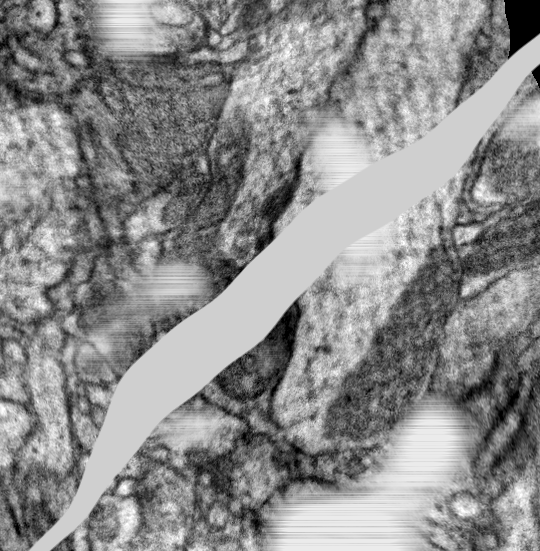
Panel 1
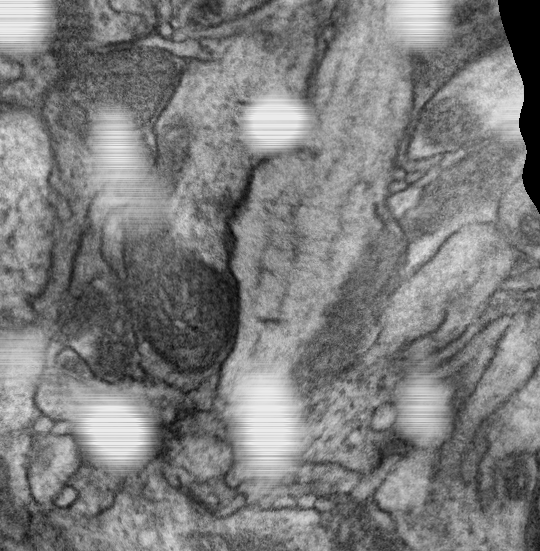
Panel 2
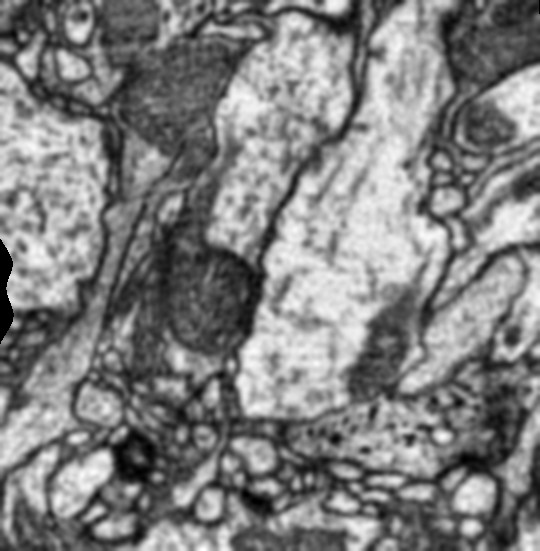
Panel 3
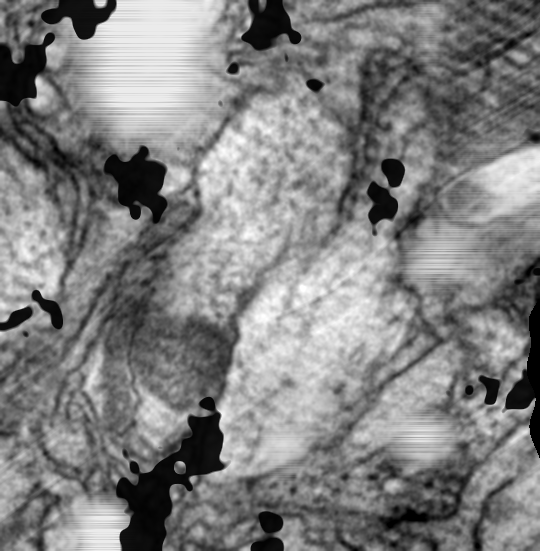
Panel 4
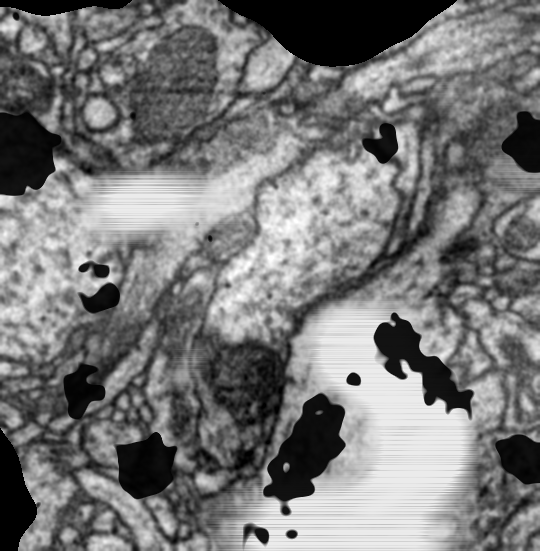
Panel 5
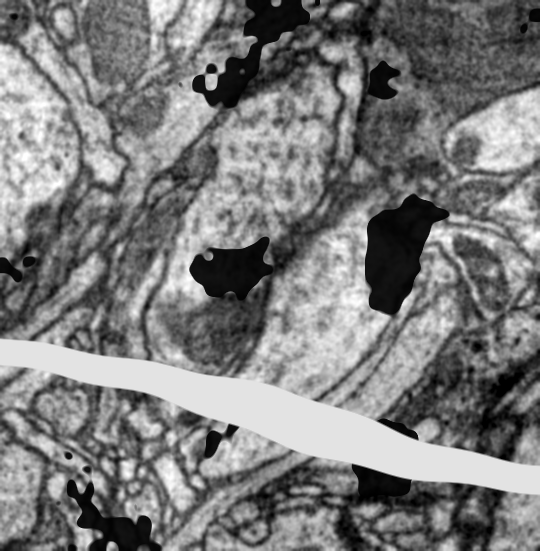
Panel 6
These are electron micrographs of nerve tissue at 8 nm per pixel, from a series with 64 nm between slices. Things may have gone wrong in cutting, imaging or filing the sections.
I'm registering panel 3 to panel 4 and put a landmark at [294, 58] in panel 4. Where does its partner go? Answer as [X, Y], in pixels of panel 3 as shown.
[294, 6]

